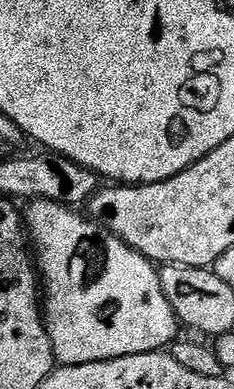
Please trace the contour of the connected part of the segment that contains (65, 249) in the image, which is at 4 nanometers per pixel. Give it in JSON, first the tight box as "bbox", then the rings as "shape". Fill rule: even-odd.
{"bbox":[22,198,182,365],"shape":[[[45,198],[29,201],[27,206],[28,211],[25,209],[22,217],[42,279],[44,327],[48,329],[59,365],[118,362],[126,356],[155,354],[177,341],[179,334],[176,333],[182,330],[182,323],[174,308],[170,308],[170,300],[166,300],[166,292],[162,292],[160,271],[150,259],[73,207]]]}

